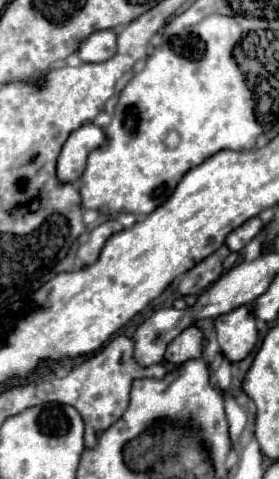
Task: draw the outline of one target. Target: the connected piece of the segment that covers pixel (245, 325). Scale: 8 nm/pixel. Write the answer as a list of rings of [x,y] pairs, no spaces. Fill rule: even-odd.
[[[247,305],[215,319],[215,333],[221,353],[231,361],[245,359],[257,343],[255,317]]]

